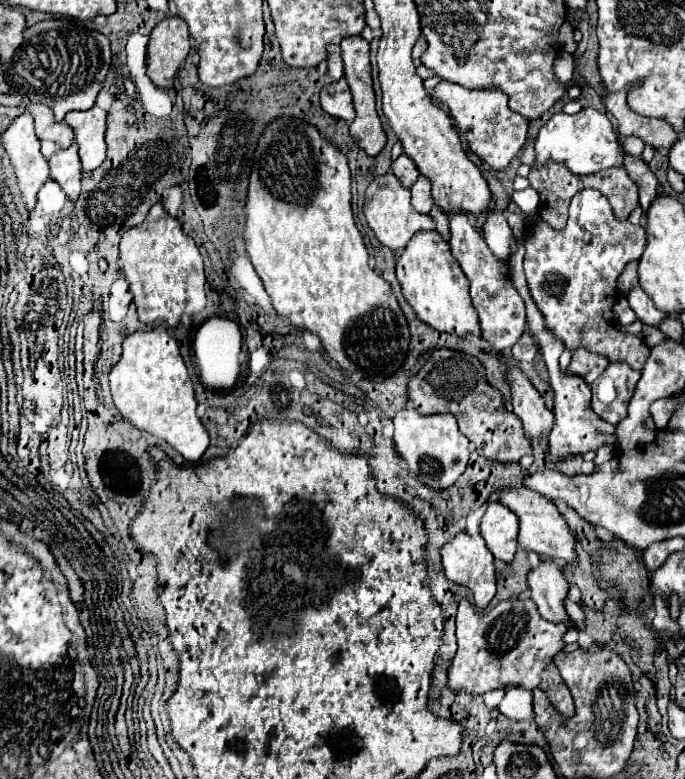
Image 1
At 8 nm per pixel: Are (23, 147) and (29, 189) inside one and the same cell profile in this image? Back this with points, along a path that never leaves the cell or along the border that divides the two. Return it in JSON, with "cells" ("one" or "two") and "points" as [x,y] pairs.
{"cells":"one","points":[[24,167]]}

